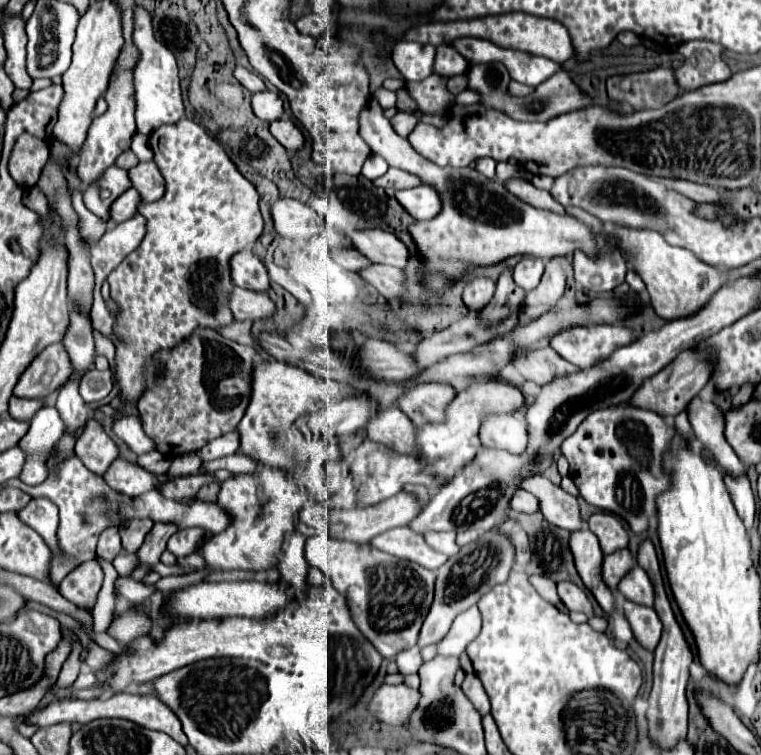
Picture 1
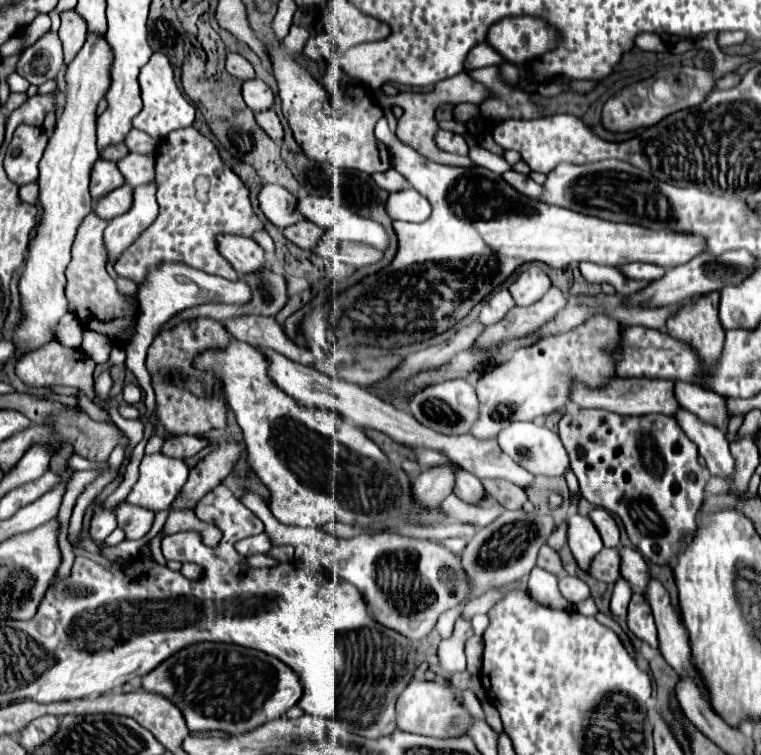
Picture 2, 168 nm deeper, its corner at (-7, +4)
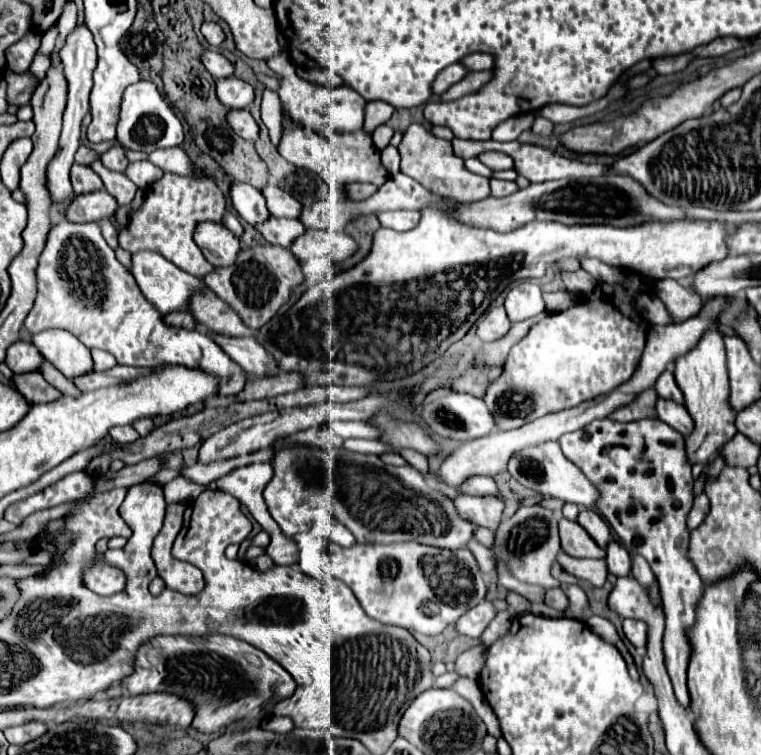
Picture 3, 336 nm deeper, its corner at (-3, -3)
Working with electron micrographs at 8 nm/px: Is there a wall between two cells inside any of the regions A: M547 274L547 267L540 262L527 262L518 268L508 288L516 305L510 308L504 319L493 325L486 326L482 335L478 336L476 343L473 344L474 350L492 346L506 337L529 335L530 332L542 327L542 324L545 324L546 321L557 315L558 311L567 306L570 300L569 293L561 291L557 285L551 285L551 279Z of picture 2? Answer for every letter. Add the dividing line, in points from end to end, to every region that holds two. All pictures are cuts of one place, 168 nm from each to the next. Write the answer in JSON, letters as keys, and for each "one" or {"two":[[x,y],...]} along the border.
{"A":{"two":[[551,285],[536,301],[526,306],[516,305]]}}

